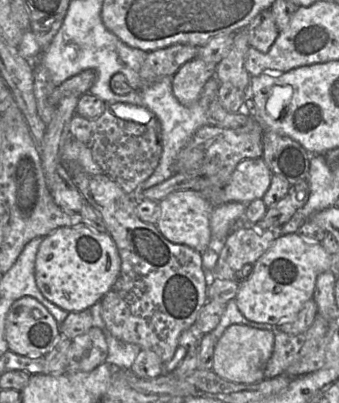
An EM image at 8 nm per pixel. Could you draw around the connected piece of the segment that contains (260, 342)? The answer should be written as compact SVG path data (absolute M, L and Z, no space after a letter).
M242 324L229 326L215 344L212 370L221 378L252 384L264 379L264 367L274 348L275 330L260 330Z

